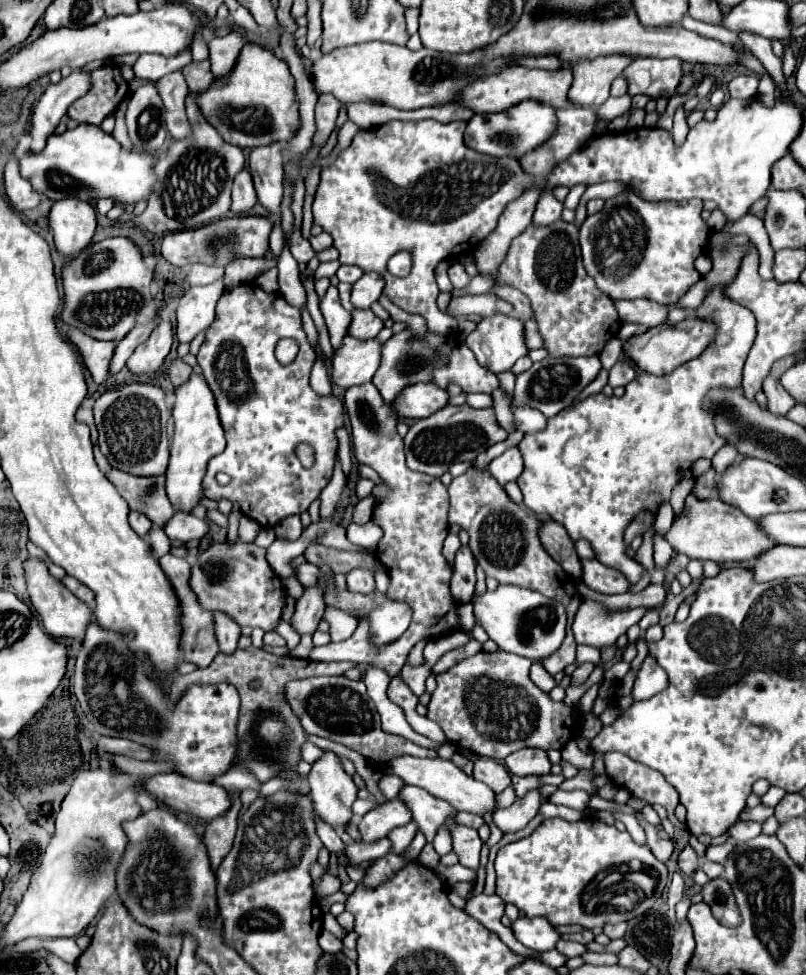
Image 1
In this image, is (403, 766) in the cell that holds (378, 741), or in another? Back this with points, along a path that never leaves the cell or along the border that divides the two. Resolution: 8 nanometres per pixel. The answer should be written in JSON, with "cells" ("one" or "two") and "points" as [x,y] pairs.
{"cells":"two","points":[[385,766],[392,759],[401,757],[402,755],[411,755],[414,757],[421,758],[436,758],[437,756]]}

